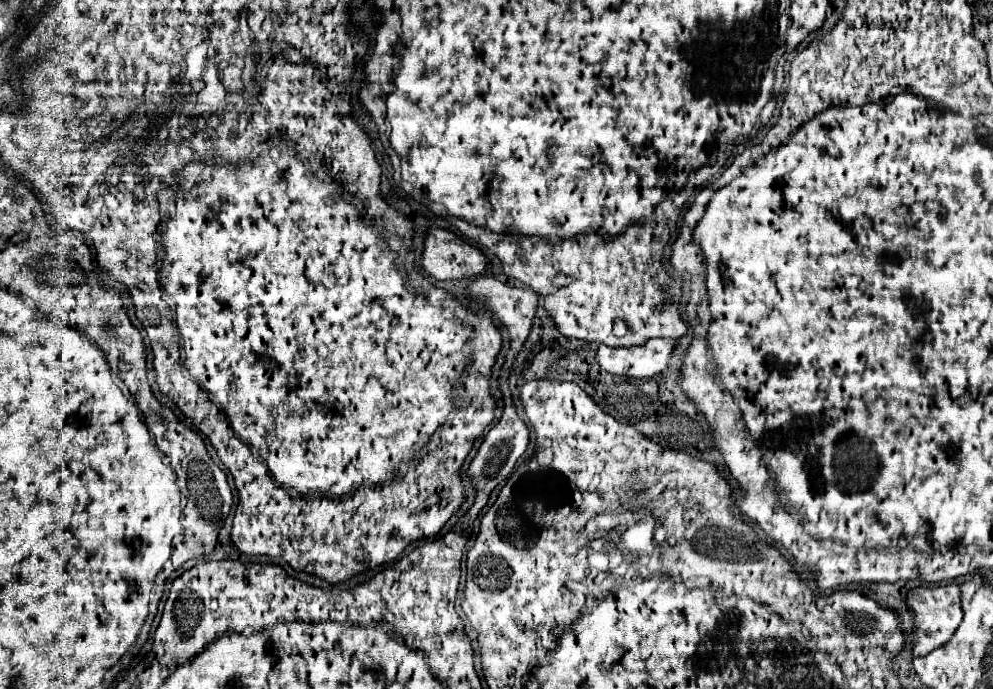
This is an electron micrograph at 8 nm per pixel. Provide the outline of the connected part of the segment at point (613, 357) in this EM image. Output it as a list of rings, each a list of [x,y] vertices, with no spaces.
[[[653,338],[643,346],[633,348],[609,348],[599,346],[595,360],[601,370],[627,378],[651,378],[665,370],[667,356],[671,354],[677,340]]]

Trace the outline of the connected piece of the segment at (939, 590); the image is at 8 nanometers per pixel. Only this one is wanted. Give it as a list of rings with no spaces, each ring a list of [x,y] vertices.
[[[947,584],[947,586],[935,586],[935,588],[913,588],[909,590],[905,604],[909,606],[913,614],[913,646],[911,656],[923,656],[931,650],[943,646],[947,638],[953,636],[955,628],[959,626],[963,612],[961,612],[961,600],[959,600],[959,586]]]

